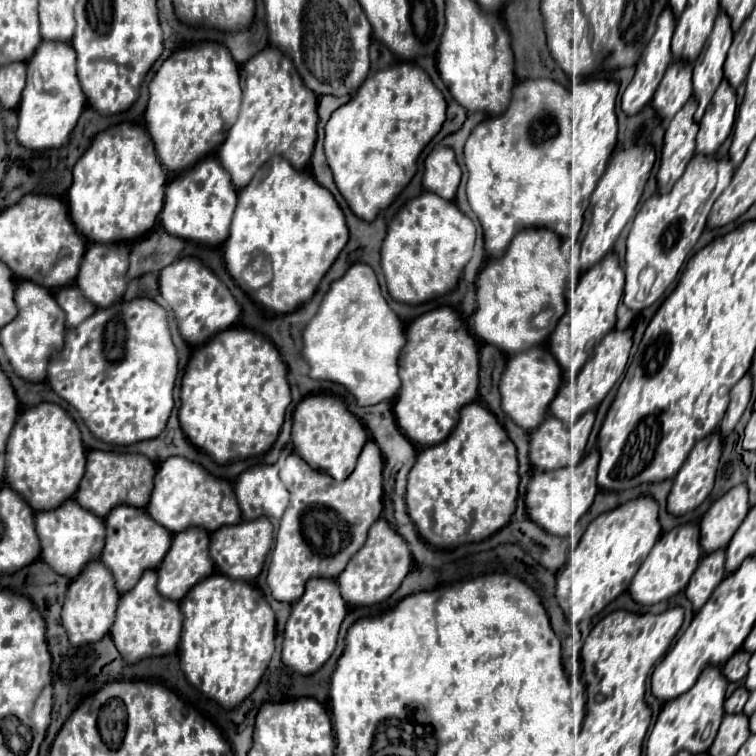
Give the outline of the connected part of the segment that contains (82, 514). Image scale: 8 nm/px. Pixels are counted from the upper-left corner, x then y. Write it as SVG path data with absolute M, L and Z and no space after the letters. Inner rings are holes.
M68 499L64 505L52 511L42 511L36 513L36 529L38 529L38 539L42 541L42 559L54 569L54 573L74 579L82 569L100 557L102 545L106 539L106 527L100 517L94 513L82 509L74 499Z

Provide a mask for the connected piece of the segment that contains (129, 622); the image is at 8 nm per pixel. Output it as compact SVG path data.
M146 571L134 589L120 597L116 621L112 625L112 639L128 665L134 665L146 657L170 655L178 649L182 629L182 611L176 601L162 597L156 589L156 571Z

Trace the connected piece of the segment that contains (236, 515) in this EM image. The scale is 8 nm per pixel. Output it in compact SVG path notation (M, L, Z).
M170 457L164 461L164 465L160 465L154 479L152 499L146 511L156 523L166 527L172 535L190 527L202 527L208 533L212 533L222 525L238 525L242 519L232 485L224 479L212 477L200 465L184 457Z

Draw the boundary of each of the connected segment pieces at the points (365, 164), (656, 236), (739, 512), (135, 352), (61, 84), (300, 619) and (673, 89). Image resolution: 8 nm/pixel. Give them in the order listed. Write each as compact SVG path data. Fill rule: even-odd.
M394 63L374 75L370 75L360 89L352 95L352 99L336 109L326 123L326 141L324 151L328 157L328 165L334 175L334 183L338 191L346 199L348 207L362 221L374 221L378 213L388 209L400 191L410 183L416 173L416 159L422 149L434 139L434 135L442 129L446 121L446 101L442 93L434 87L430 77L414 63Z
M698 157L688 163L684 175L676 181L672 191L668 195L652 195L642 209L638 211L630 235L628 235L628 251L626 251L626 289L624 289L624 303L632 311L642 311L650 307L658 297L664 295L664 291L676 281L684 261L688 259L690 251L694 249L696 241L700 239L708 213L714 205L714 201L722 195L726 185L730 183L734 175L734 167L730 159L716 161L714 157ZM644 267L656 269L656 281L646 295L644 301L636 299L638 293L638 275Z
M736 485L716 503L712 503L712 507L700 521L700 545L704 553L726 549L738 525L742 525L742 521L746 519L748 511L750 505L746 485Z
M134 299L130 303L120 301L120 303L112 305L112 307L96 309L96 313L92 317L88 317L80 327L66 331L62 353L58 353L48 365L48 383L50 383L52 391L58 393L62 399L66 399L80 413L82 421L86 423L86 427L90 429L90 433L96 439L100 439L100 441L104 441L108 445L122 445L122 447L138 443L138 441L148 441L148 439L160 437L160 433L166 427L166 421L168 421L168 417L172 413L172 407L174 407L174 381L176 381L176 375L178 375L178 355L176 355L176 347L174 347L174 343L170 339L166 311L158 303L154 303L152 299Z
M42 41L28 61L28 79L18 107L16 139L30 151L60 149L70 141L80 113L86 107L86 97L76 75L76 53L70 43Z
M310 579L306 583L304 595L292 605L292 613L286 623L282 663L302 675L316 673L336 649L338 631L346 617L346 611L348 607L340 595L336 579Z
M672 63L654 93L652 107L660 121L670 121L690 99L692 95L692 65L690 63Z

